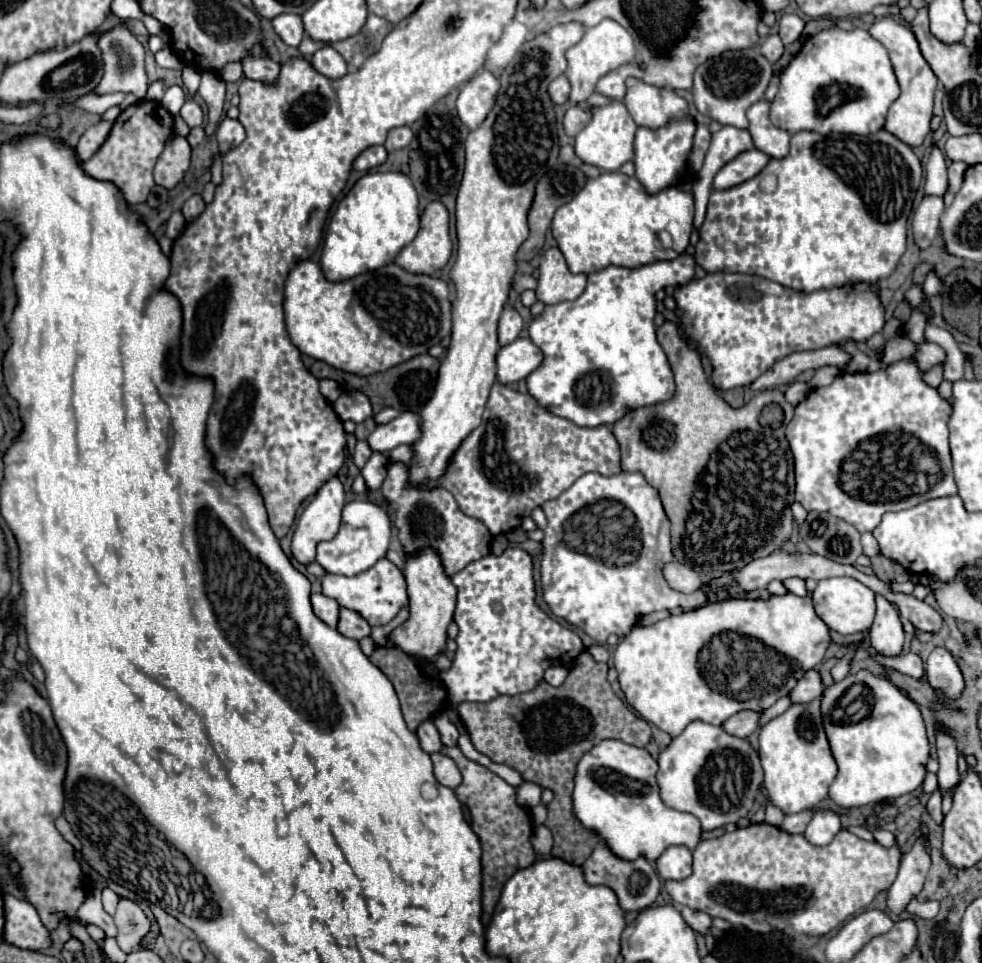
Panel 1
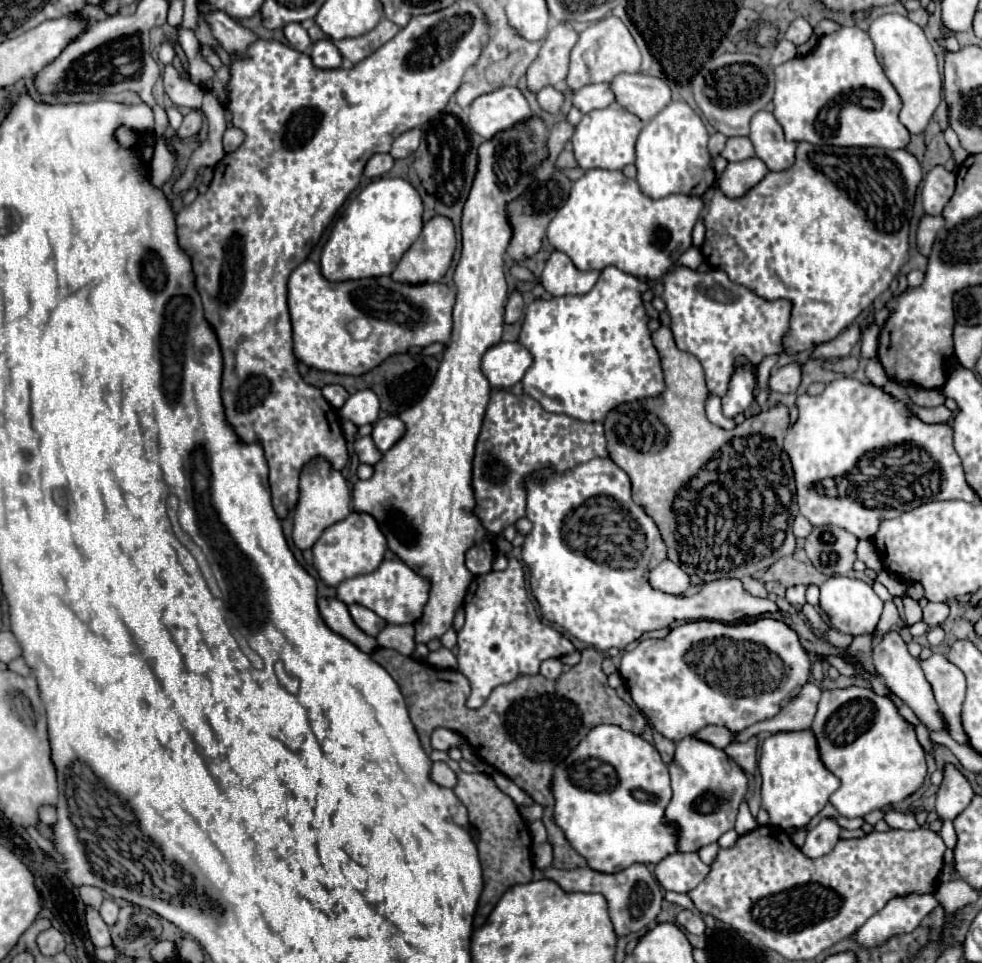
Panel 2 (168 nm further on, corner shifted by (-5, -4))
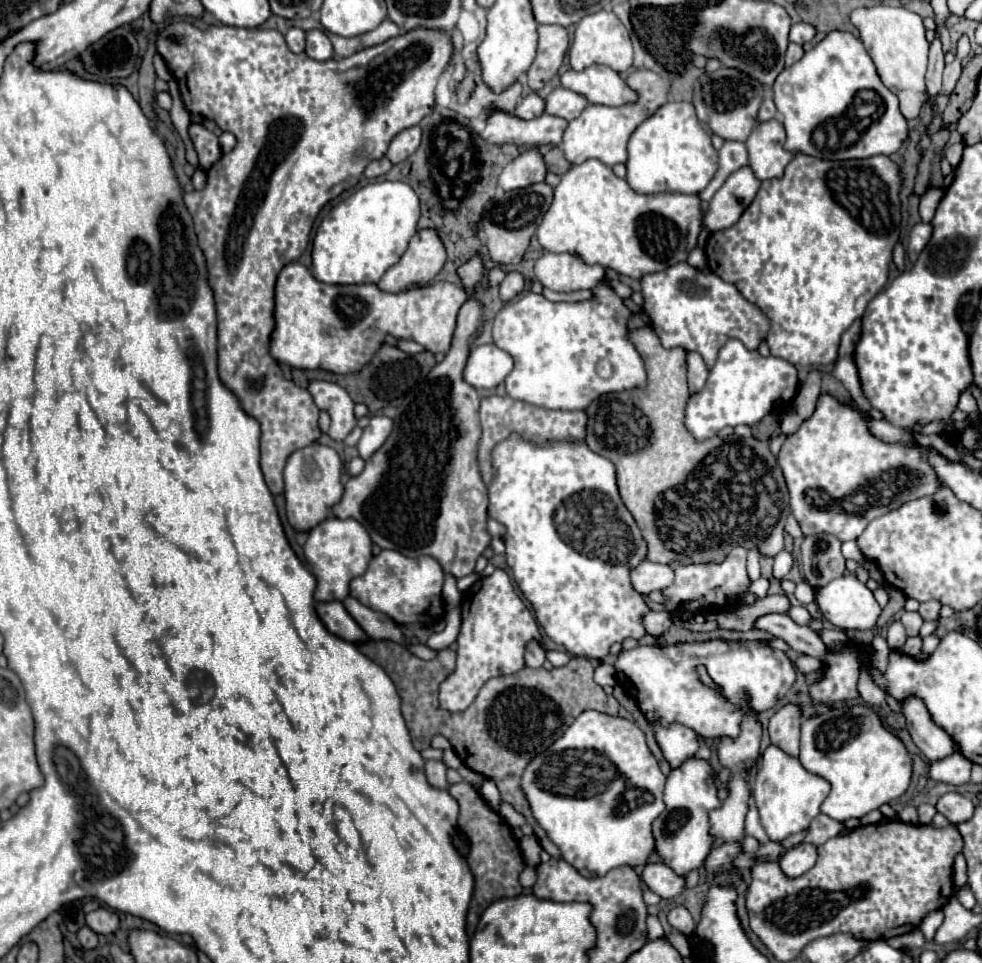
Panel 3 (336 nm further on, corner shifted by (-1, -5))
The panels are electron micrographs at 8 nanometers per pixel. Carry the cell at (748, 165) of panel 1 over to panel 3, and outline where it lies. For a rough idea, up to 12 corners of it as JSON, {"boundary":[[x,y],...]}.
{"boundary":[[751,167],[731,173],[703,219],[715,233],[735,225],[761,183]]}

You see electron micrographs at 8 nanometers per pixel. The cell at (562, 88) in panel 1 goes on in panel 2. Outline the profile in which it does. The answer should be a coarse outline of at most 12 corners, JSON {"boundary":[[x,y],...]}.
{"boundary":[[553,86],[537,94],[545,112],[559,112],[565,94]]}

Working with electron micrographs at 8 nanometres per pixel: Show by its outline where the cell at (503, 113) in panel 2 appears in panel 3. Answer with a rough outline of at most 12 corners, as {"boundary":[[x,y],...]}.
{"boundary":[[493,113],[479,135],[517,147],[559,145],[565,119]]}

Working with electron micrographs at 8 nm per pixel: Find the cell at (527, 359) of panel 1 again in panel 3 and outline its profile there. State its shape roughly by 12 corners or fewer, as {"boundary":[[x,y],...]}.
{"boundary":[[495,345],[469,351],[463,379],[495,389],[513,367]]}

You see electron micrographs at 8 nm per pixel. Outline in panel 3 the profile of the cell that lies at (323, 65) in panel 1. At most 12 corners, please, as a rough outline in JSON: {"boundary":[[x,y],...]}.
{"boundary":[[321,29],[307,31],[305,53],[317,61],[333,55],[333,45]]}

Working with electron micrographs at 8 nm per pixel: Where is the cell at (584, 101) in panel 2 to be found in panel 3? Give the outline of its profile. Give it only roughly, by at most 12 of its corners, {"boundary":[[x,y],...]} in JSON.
{"boundary":[[565,87],[545,99],[545,113],[575,119],[587,99]]}

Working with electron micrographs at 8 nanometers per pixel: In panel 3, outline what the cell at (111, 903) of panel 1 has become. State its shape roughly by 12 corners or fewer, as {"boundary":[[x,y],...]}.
{"boundary":[[101,907],[87,913],[87,925],[99,935],[113,933],[119,919]]}

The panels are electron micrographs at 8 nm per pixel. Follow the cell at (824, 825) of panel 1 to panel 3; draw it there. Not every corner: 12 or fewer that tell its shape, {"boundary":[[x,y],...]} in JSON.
{"boundary":[[813,845],[791,849],[779,861],[789,879],[803,875],[817,861]]}

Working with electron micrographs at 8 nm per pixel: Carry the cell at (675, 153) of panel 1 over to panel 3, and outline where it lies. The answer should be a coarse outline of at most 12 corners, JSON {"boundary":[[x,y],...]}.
{"boundary":[[669,101],[627,145],[637,193],[701,193],[717,151]]}

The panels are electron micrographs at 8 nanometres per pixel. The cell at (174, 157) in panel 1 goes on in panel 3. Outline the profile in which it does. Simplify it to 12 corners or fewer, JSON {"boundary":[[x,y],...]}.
{"boundary":[[193,123],[189,137],[199,163],[209,169],[221,159],[217,137]]}

